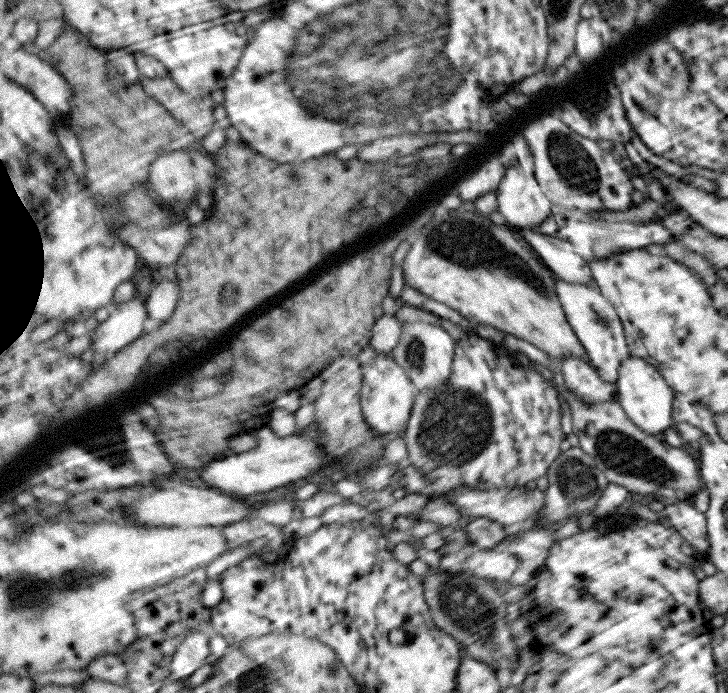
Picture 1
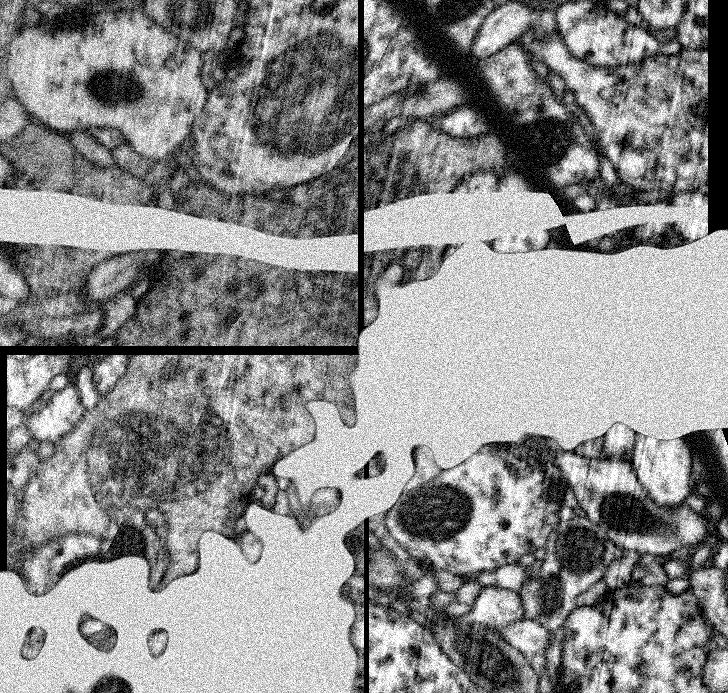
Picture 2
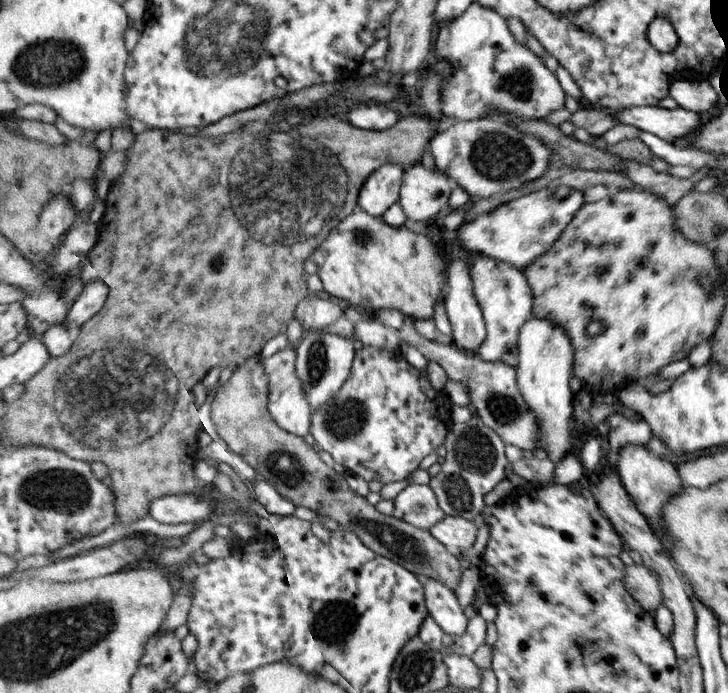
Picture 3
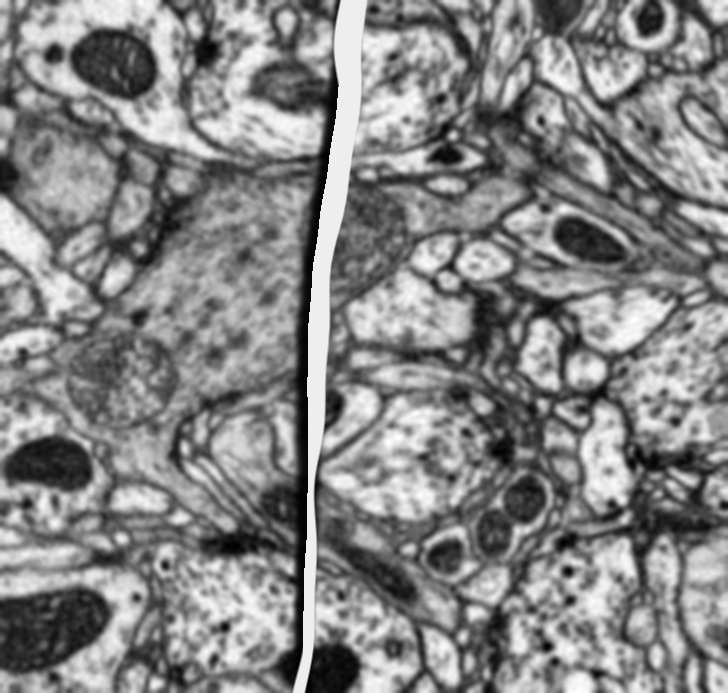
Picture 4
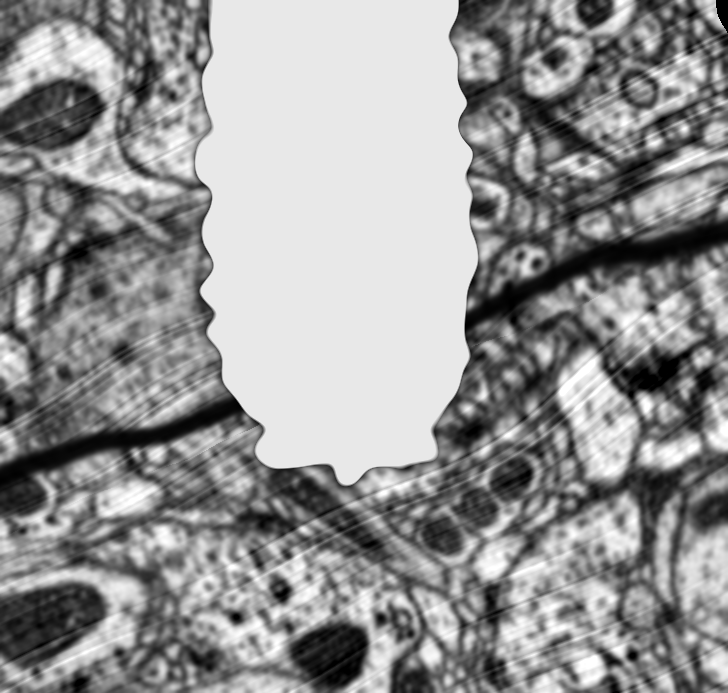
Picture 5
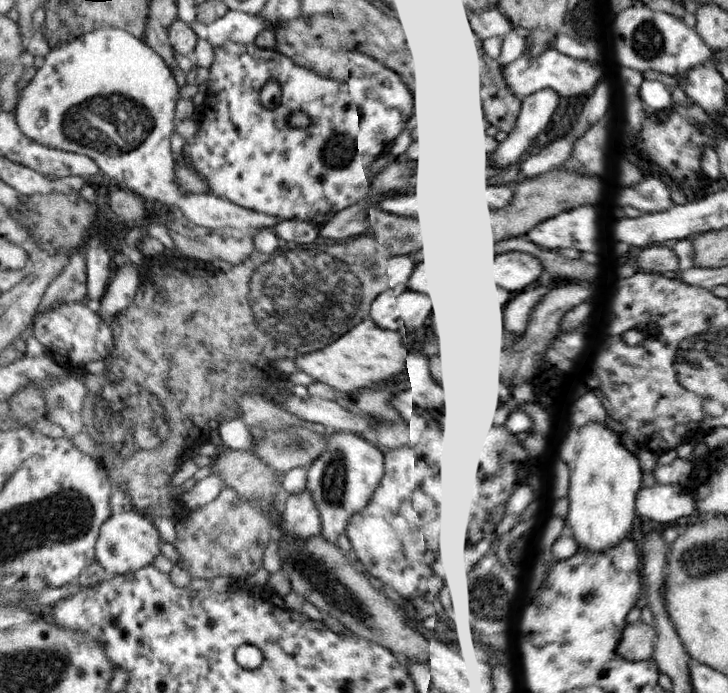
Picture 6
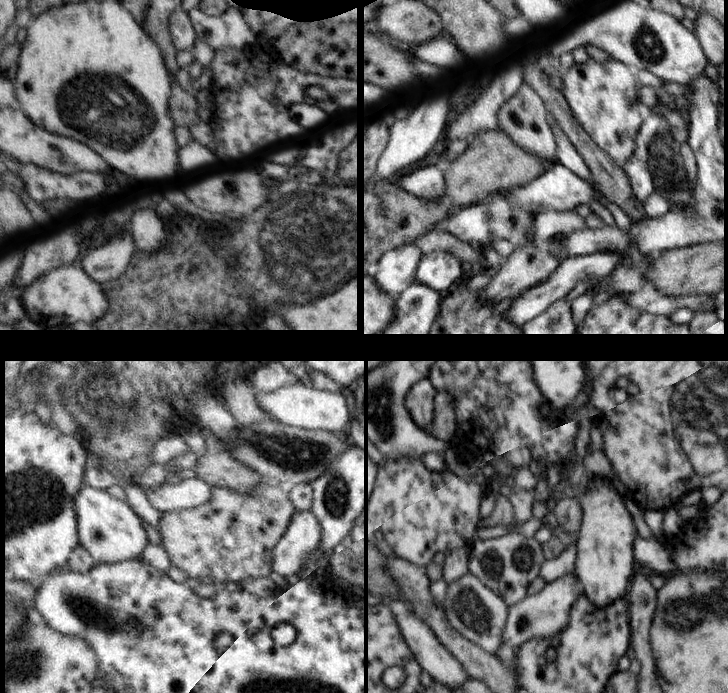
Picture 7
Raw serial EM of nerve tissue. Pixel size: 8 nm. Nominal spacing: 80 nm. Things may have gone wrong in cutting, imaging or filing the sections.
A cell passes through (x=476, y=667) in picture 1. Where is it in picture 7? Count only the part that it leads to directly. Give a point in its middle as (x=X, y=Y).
(x=442, y=665)

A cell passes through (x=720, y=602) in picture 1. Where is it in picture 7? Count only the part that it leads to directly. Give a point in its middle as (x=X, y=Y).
(x=619, y=691)

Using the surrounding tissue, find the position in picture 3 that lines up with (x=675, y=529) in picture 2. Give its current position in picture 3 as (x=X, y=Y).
(x=559, y=428)

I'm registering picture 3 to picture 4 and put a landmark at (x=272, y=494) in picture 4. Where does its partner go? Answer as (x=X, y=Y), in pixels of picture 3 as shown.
(x=273, y=455)

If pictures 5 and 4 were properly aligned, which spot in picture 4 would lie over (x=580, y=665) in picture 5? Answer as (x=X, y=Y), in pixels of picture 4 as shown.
(x=577, y=685)

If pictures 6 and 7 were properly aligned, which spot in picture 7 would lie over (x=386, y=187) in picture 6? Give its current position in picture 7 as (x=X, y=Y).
(x=388, y=158)

